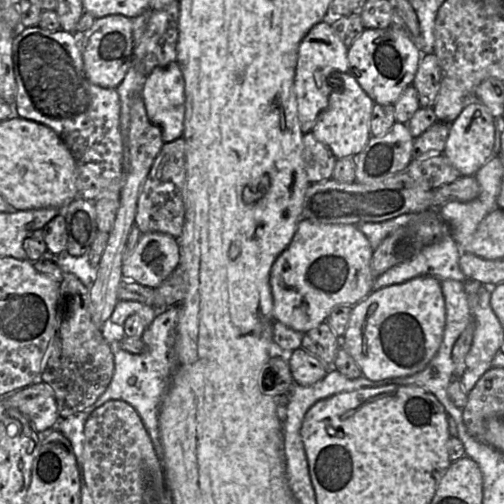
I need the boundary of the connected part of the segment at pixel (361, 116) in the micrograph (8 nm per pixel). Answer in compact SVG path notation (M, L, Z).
M350 73L333 75L336 76L330 77L329 80L333 91L329 94L328 106L318 116L311 132L338 160L354 157L366 146L371 137L370 119L375 103Z

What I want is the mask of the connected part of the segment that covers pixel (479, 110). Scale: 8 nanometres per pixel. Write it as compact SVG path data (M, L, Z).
M477 100L468 101L457 118L449 125L443 154L461 176L474 175L493 157L494 138L495 120L490 110Z

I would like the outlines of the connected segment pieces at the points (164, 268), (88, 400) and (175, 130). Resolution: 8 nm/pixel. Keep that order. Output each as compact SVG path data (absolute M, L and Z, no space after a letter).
M161 232L145 233L124 259L122 275L125 280L156 288L179 263L180 246L175 237Z
M72 273L65 274L59 283L56 305L56 329L42 363L41 380L48 384L55 395L58 415L68 418L90 407L108 387L114 370L114 360L109 345L93 323L90 312L89 289Z
M177 62L155 68L147 76L141 95L150 121L162 131L164 143L183 136L185 81Z

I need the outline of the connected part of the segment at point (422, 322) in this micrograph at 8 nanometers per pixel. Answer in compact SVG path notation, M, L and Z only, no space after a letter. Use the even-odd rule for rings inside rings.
M424 275L373 290L352 306L341 347L370 381L408 377L425 369L443 338L446 311L441 281Z

